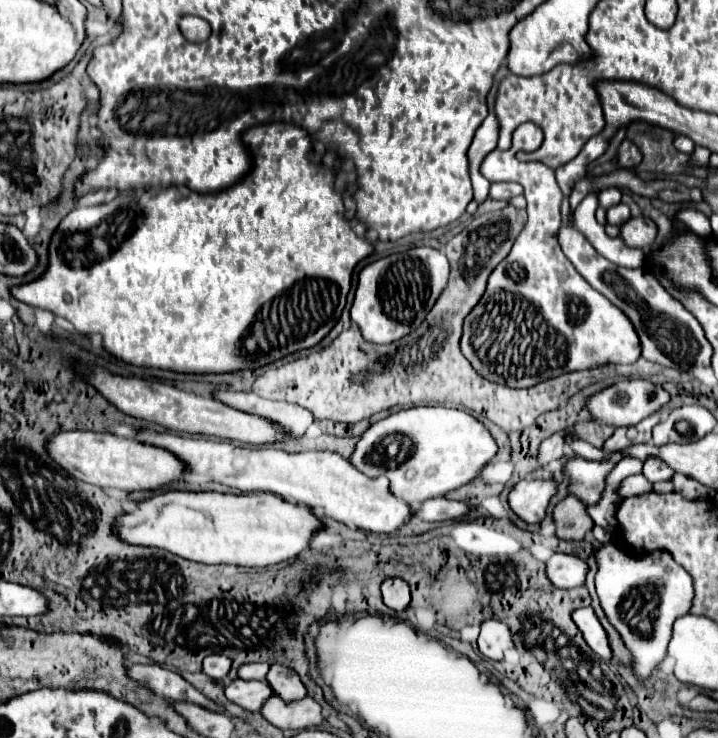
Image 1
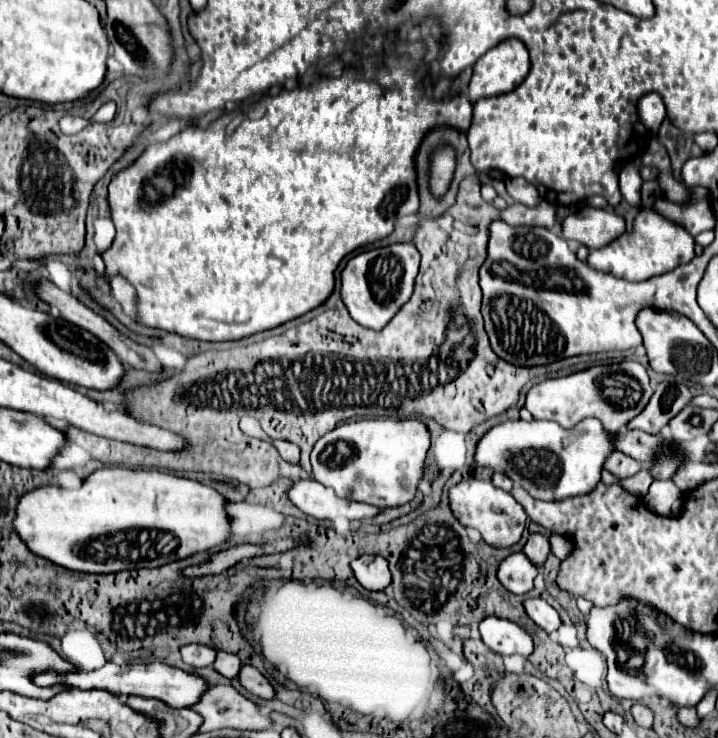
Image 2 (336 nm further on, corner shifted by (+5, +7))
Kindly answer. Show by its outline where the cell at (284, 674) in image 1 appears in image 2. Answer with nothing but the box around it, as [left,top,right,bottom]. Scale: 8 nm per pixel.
[240,665,276,699]

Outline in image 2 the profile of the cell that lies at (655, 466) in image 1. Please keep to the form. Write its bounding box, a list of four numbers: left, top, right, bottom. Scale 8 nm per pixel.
[606,451,642,479]

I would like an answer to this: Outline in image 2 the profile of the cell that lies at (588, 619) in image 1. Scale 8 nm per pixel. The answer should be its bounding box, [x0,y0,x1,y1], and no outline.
[524,599,562,633]

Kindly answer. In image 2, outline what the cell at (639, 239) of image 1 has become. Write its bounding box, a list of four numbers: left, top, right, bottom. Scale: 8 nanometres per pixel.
[562,207,626,249]

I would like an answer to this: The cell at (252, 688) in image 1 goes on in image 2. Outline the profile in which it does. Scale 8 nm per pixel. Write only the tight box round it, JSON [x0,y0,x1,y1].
[34,663,210,709]

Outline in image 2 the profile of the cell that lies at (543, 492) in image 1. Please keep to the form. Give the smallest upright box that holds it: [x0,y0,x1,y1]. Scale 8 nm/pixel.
[450,479,526,547]

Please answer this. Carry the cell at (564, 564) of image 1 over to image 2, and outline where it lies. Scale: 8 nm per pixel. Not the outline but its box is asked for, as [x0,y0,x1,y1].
[498,553,540,595]

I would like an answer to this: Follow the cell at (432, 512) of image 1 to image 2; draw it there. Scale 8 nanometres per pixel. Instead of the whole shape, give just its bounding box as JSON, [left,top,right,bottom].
[288,481,384,521]

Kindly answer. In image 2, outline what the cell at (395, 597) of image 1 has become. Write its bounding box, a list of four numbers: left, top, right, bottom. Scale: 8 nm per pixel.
[352,555,392,591]

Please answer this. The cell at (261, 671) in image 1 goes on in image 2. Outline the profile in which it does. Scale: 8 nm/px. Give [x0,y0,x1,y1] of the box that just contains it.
[214,651,242,679]

